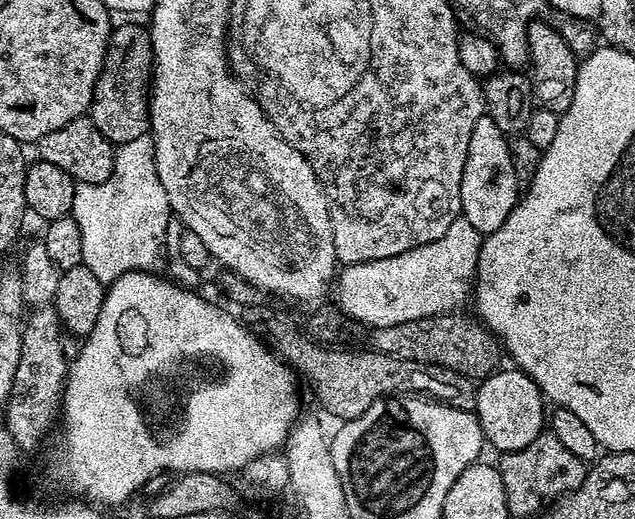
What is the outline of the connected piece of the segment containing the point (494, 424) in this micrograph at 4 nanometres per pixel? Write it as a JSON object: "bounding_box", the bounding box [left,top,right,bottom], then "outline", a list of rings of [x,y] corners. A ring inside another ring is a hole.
{"bounding_box":[475,368,547,452],"outline":[[[516,368],[498,369],[487,378],[480,379],[477,386],[477,404],[475,413],[481,431],[485,433],[486,443],[494,446],[497,452],[508,452],[527,448],[535,436],[539,436],[547,426],[546,399],[541,389],[521,370]]]}

